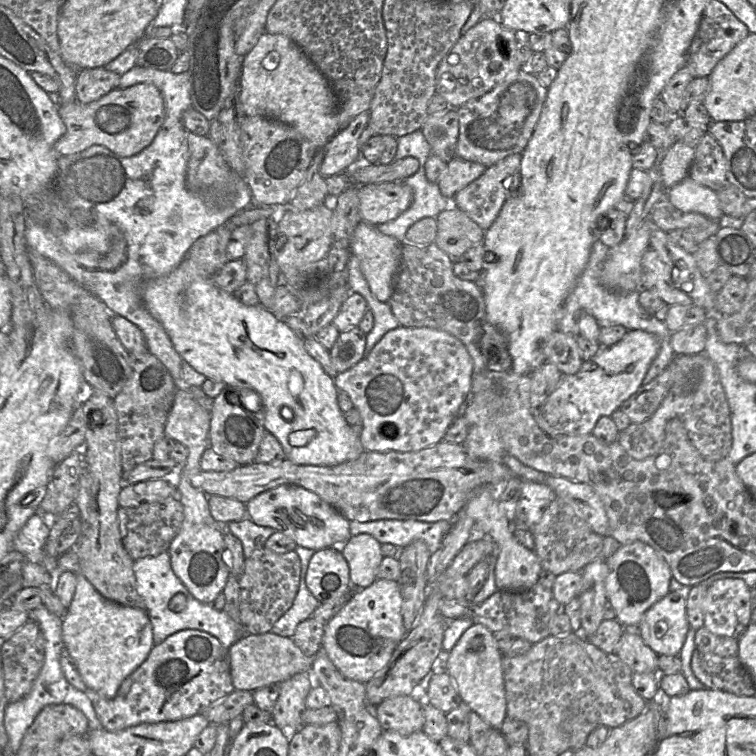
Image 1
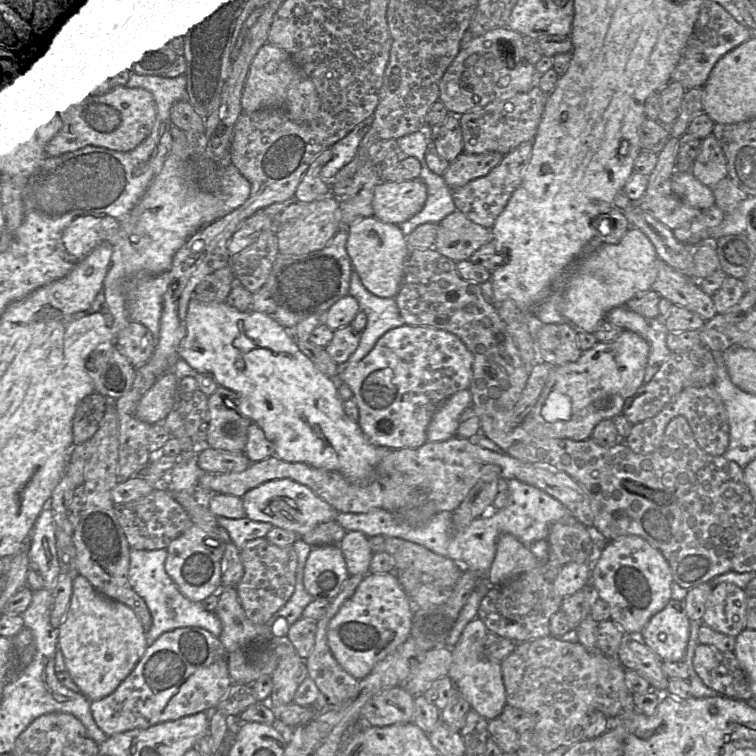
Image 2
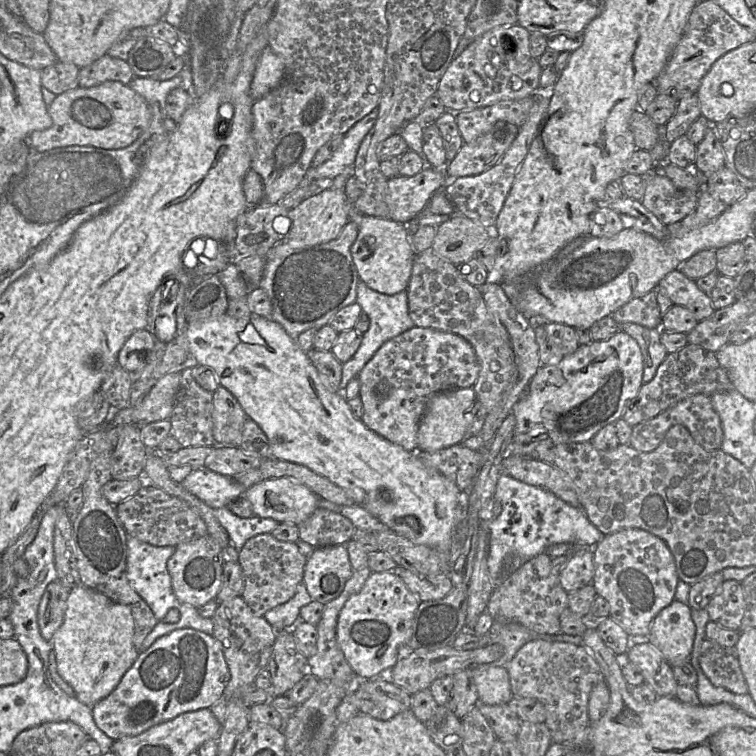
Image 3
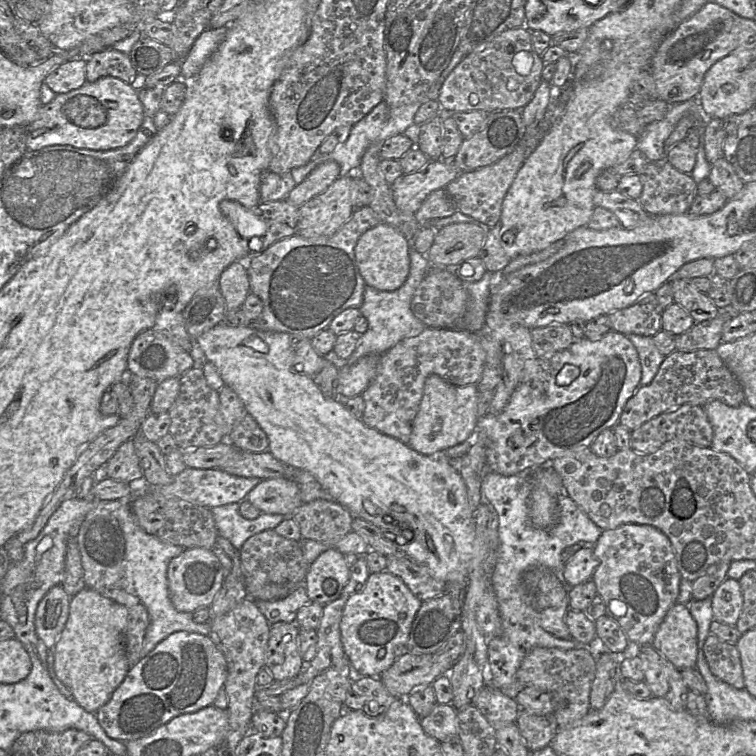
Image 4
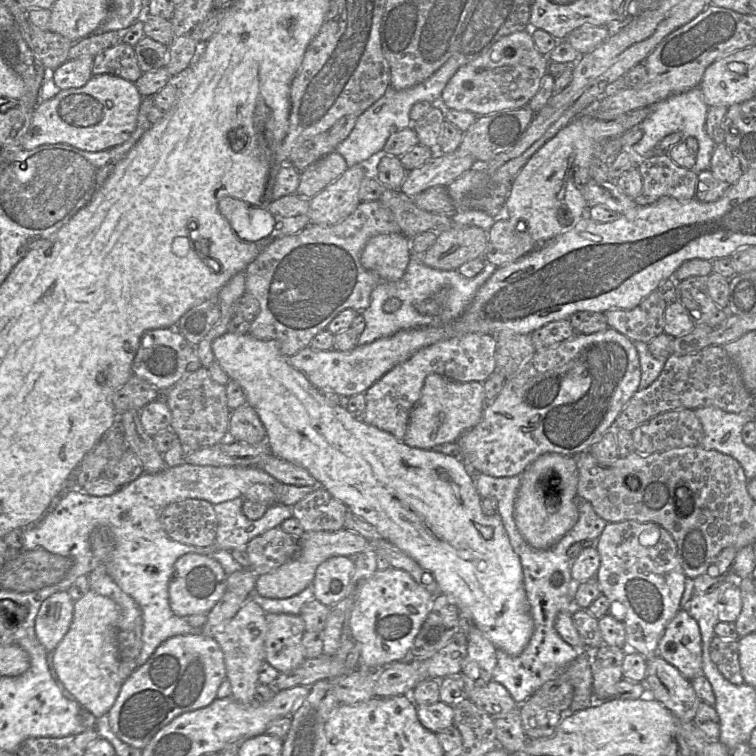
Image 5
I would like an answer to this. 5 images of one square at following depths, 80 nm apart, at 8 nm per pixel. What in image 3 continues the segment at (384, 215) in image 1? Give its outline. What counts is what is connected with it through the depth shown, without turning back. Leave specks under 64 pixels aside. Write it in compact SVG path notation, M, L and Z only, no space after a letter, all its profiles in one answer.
M424 168L414 176L388 179L386 203L389 219L408 224L427 207L431 197L448 182L444 169Z

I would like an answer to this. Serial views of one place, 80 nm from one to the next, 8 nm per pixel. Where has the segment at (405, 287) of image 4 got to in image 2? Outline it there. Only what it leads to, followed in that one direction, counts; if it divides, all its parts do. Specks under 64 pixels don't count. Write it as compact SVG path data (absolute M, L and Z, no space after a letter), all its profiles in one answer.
M353 270L349 287L351 294L367 315L368 323L362 332L362 340L357 352L345 364L358 364L374 348L377 341L389 330L405 325L395 298L380 298L372 294Z

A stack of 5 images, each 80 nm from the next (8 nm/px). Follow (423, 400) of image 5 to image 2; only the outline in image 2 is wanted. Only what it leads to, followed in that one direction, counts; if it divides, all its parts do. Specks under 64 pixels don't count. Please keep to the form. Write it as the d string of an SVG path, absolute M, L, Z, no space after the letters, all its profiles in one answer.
M469 389L449 397L432 417L427 429L427 441L441 442L456 437L461 414L471 406L472 395Z

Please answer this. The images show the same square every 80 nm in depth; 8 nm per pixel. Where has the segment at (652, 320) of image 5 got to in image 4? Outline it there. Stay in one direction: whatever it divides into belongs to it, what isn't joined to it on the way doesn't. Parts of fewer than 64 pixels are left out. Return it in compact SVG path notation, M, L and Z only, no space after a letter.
M656 292L644 295L633 305L608 314L611 329L624 335L653 337L662 330L662 307Z

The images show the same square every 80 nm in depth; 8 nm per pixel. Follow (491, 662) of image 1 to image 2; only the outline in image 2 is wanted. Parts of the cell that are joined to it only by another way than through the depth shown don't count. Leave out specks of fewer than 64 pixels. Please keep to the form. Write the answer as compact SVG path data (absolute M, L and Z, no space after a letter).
M478 617L465 627L459 641L451 649L453 660L448 675L472 710L490 721L500 717L507 703L501 662L490 661L485 656L484 641L488 633L485 623Z

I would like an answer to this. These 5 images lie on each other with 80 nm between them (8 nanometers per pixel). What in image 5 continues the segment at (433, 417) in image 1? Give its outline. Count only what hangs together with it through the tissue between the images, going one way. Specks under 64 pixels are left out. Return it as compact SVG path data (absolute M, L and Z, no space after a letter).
M469 333L445 338L418 350L367 389L364 393L366 408L361 419L403 441L411 411L421 396L426 377L437 373L456 382L484 383L496 369L496 345L494 335Z

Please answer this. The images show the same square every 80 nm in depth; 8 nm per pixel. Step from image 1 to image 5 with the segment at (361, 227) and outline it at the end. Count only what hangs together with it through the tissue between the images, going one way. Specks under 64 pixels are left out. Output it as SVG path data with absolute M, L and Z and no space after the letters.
M387 233L372 237L365 245L360 261L364 268L374 272L380 281L397 281L405 273L411 255L411 239L402 233Z

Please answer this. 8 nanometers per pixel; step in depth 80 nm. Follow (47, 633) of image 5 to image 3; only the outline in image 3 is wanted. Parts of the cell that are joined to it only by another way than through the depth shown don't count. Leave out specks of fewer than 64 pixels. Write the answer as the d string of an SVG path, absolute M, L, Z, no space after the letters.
M56 580L47 586L41 598L38 607L38 625L42 637L47 641L52 640L64 621L69 594L70 590Z

